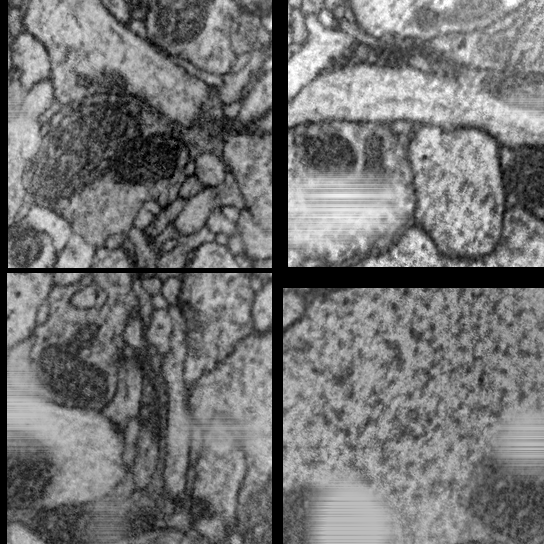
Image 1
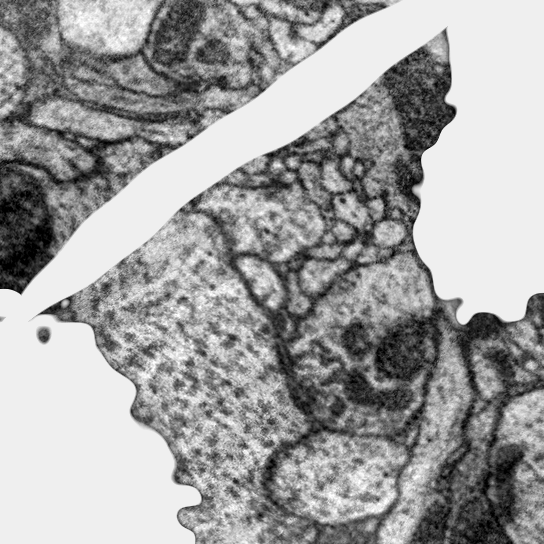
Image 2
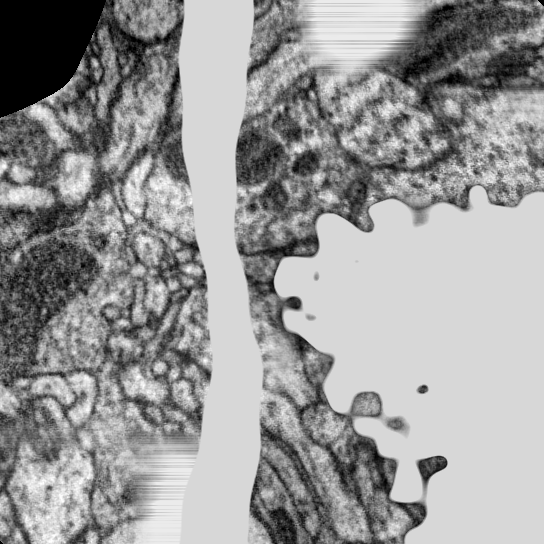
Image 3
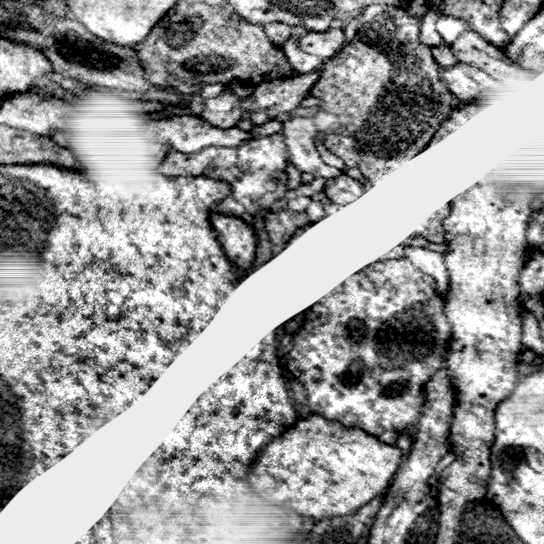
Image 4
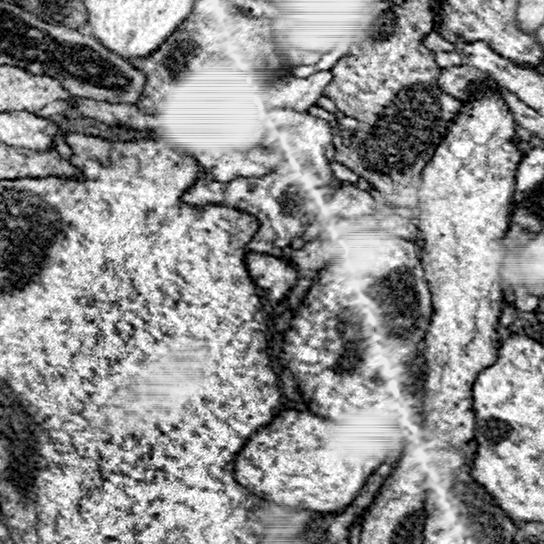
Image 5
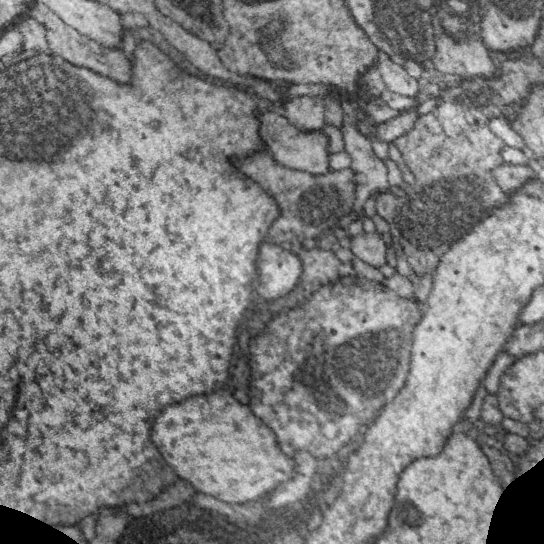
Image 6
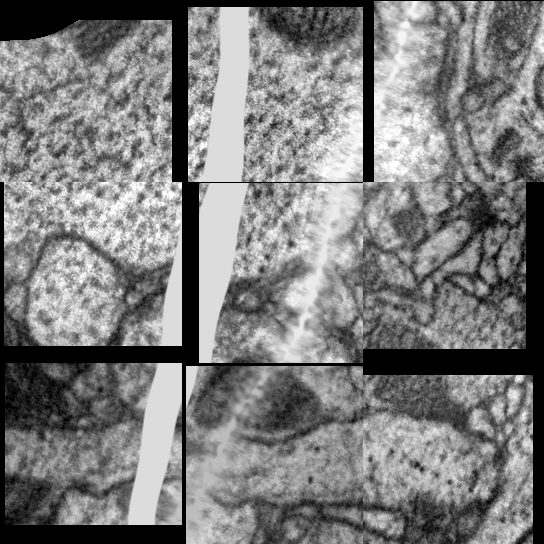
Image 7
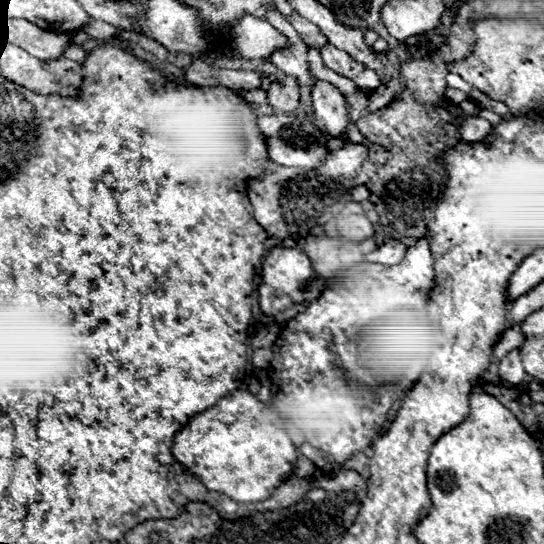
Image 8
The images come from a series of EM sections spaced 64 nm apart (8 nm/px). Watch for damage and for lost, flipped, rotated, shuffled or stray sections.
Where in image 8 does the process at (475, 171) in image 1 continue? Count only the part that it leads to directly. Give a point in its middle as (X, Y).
(239, 448)

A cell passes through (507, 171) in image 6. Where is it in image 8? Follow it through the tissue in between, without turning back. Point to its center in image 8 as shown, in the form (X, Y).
(474, 130)

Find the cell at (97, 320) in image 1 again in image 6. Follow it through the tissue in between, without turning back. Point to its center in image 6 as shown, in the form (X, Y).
(307, 38)

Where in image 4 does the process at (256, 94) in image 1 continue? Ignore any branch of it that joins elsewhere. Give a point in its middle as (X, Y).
(431, 262)

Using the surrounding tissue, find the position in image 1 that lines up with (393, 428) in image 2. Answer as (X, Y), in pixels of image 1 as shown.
(403, 147)

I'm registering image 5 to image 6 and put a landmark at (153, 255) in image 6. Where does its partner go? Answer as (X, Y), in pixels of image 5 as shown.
(161, 314)

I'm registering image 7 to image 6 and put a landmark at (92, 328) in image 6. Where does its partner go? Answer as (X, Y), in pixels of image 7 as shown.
(101, 173)

